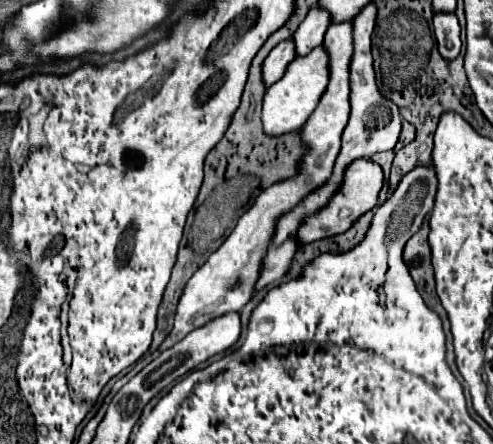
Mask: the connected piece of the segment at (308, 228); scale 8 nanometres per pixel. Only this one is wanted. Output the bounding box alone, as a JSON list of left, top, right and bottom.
[296,158,382,244]

